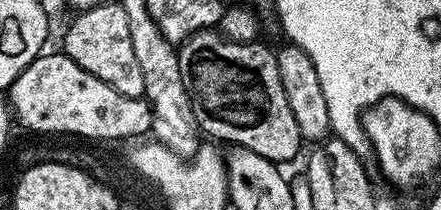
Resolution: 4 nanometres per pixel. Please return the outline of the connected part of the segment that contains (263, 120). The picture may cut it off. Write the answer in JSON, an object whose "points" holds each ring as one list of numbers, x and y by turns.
{"points":[[220,30,197,31,177,47,179,73,183,73,183,89,187,89,195,121,204,134,206,131,213,139,222,139,233,147,246,147,251,149,251,153,259,153,259,157,285,165,288,159,300,153,303,140,299,125,291,113,291,105,287,105,283,81,279,81,279,65,274,48,264,47,263,43,230,43]]}

